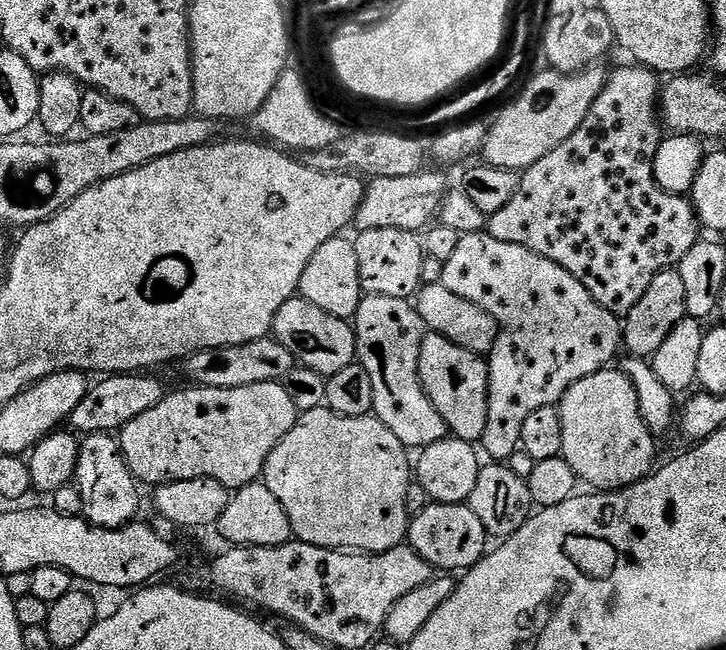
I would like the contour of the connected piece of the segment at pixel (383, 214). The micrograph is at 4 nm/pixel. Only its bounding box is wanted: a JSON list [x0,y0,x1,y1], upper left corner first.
[355,170,450,233]

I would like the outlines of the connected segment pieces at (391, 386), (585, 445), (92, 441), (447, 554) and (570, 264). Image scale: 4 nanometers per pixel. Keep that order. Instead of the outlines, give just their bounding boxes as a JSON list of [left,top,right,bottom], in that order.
[[354,295,449,450],[558,371,657,490],[74,432,140,528],[406,502,490,574],[486,67,702,318]]

